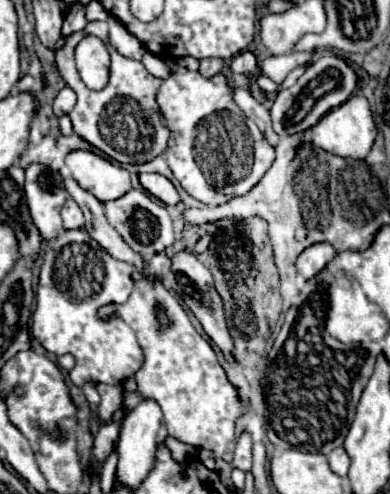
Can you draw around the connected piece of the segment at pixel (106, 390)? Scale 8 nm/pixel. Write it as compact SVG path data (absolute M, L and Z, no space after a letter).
M97 385L97 391L101 395L99 421L111 423L115 411L119 411L121 407L121 385Z

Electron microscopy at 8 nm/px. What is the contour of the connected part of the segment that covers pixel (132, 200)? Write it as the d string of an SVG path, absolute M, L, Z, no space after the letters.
M131 189L129 193L125 193L125 197L119 197L117 201L103 203L103 209L105 209L109 223L121 233L121 237L131 245L131 249L141 253L141 255L155 255L155 253L167 249L167 247L171 247L173 241L175 241L173 221L169 217L167 209L157 205L143 191Z

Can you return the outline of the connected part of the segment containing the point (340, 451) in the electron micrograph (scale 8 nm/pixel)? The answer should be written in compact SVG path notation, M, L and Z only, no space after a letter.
M343 447L333 449L333 451L327 455L327 459L329 459L329 467L331 467L337 475L341 475L341 477L347 475L351 461L349 461L349 455L347 455L347 451L345 451Z

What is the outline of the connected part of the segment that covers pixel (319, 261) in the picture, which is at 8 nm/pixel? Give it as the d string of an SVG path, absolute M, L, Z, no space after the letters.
M313 243L307 249L303 249L303 253L297 259L297 271L309 279L313 277L313 273L319 273L331 259L335 257L335 249L329 243Z

